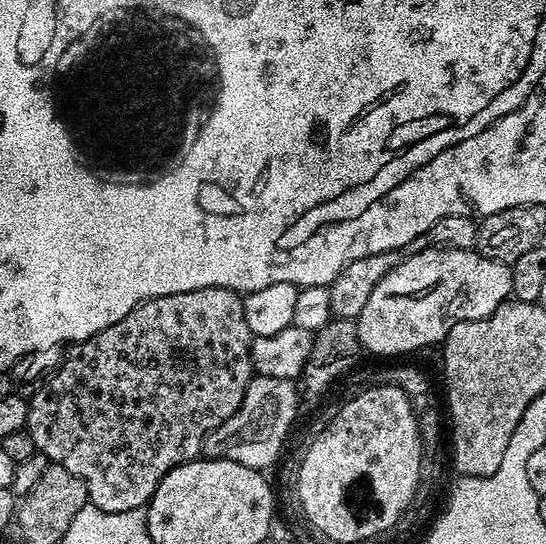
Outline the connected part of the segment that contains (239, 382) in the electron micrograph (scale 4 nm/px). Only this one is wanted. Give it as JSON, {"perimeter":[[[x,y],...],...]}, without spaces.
{"perimeter":[[[208,287],[187,293],[175,293],[148,299],[140,307],[136,307],[123,321],[115,321],[107,329],[95,333],[90,339],[82,343],[72,344],[65,355],[65,364],[57,372],[50,374],[45,382],[40,384],[34,395],[28,396],[29,412],[25,426],[31,437],[34,448],[40,454],[46,455],[50,463],[63,465],[63,469],[75,473],[87,485],[89,503],[109,513],[123,513],[124,511],[139,511],[148,504],[149,498],[155,493],[159,481],[163,481],[165,474],[172,467],[190,463],[192,459],[202,454],[205,438],[213,432],[227,417],[231,417],[243,405],[243,397],[247,387],[255,377],[251,345],[254,335],[247,325],[247,317],[243,315],[243,299],[236,291],[228,287]]]}

